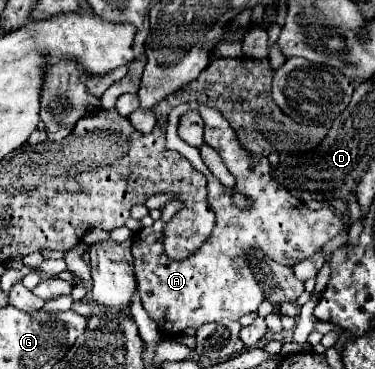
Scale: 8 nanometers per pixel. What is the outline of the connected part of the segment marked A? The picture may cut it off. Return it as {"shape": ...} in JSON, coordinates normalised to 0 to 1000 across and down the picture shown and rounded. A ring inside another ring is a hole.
{"shape":[[[491,279],[464,290],[448,306],[443,393],[453,393],[448,404],[485,415],[512,450],[547,477],[552,539],[576,583],[576,610],[555,653],[539,664],[539,675],[528,675],[517,691],[501,691],[485,707],[459,707],[437,686],[432,659],[443,593],[459,593],[459,583],[480,566],[475,545],[448,545],[427,566],[432,588],[411,599],[405,615],[384,615],[352,642],[357,740],[379,805],[379,832],[400,848],[400,859],[421,875],[427,892],[448,892],[453,913],[480,908],[485,892],[501,886],[528,892],[544,875],[587,870],[597,859],[635,870],[645,854],[688,843],[688,827],[709,810],[709,799],[693,799],[693,772],[667,734],[656,675],[693,669],[709,694],[725,694],[741,713],[779,724],[795,707],[837,691],[859,664],[869,664],[917,621],[912,593],[896,588],[880,566],[827,572],[757,507],[736,501],[715,431],[667,425],[667,415],[635,388],[619,339],[608,339],[608,328],[597,328],[597,317],[576,295],[560,295],[539,279]],[[507,295],[528,301],[544,322],[544,388],[571,398],[592,425],[597,447],[613,458],[613,469],[624,469],[624,512],[672,545],[661,566],[635,566],[619,550],[619,518],[560,469],[560,458],[544,447],[533,425],[528,398],[512,398],[475,371],[475,328]]]}

